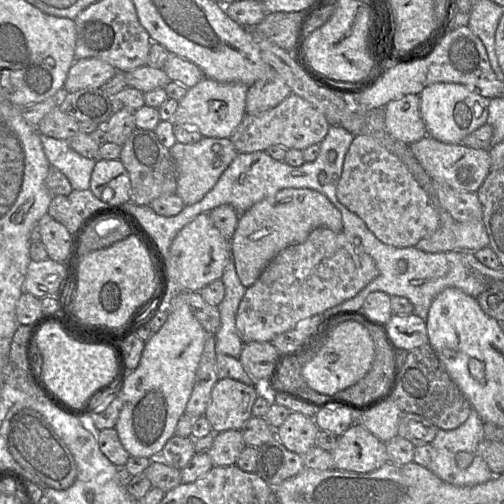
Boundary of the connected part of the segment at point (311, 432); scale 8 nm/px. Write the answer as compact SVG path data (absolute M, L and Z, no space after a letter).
M292 412L276 429L276 437L288 450L304 455L316 447L319 430L314 418Z

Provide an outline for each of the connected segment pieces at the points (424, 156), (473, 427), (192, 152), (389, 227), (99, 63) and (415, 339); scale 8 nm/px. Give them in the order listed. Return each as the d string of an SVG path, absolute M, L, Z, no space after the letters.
M426 135L409 144L415 159L434 181L465 192L477 192L491 171L491 159L487 149L475 149L463 144L448 144Z
M475 410L467 420L453 430L439 429L431 445L431 462L427 467L441 480L458 486L483 484L494 477L487 463L479 455L479 443L484 438L484 422Z
M202 137L197 143L176 142L169 149L177 168L177 191L185 206L199 202L239 154L229 138Z
M354 136L353 141L348 149L348 152L344 158L343 170L340 180L337 185L337 198L341 204L343 204L348 210L356 214L361 218L368 229L374 234L374 236L383 242L384 244L397 247L397 248L408 248L415 247L416 244L432 235L440 226L440 210L433 203L430 196L419 186L417 181L414 179L412 174L409 172L407 167L402 163L402 161L397 158L394 154L389 152L382 145L377 143L373 138L369 136Z
M82 58L75 60L69 69L64 88L74 92L85 88L100 88L116 73L111 64L98 58Z
M414 314L392 315L380 328L394 352L397 349L411 351L428 343L426 321Z

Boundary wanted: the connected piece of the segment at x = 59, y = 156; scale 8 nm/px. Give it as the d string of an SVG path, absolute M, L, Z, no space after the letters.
M40 134L43 150L51 166L62 172L74 190L90 188L90 178L96 160L75 152L66 140Z

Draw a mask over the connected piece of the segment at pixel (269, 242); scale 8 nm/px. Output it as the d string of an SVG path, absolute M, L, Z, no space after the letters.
M285 188L264 200L255 203L239 216L235 233L230 240L231 257L237 275L246 288L252 286L264 271L269 262L282 250L289 246L302 243L310 232L316 228L328 228L334 232L343 230L340 211L322 193L307 188Z

